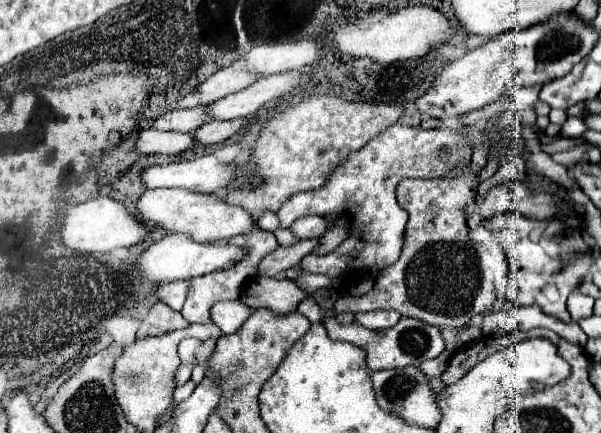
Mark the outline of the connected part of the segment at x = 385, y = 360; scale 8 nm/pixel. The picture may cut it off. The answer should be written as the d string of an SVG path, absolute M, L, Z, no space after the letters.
M318 289L314 295L316 303L326 311L326 321L324 327L330 335L330 339L334 341L348 341L360 349L366 351L366 367L372 371L378 369L398 369L398 367L420 367L424 361L438 357L446 345L442 339L442 333L438 327L432 327L420 319L412 319L412 317L402 317L394 327L384 329L384 331L370 331L358 323L350 323L350 325L342 325L336 321L334 317L334 297L338 297L334 291L330 289Z

